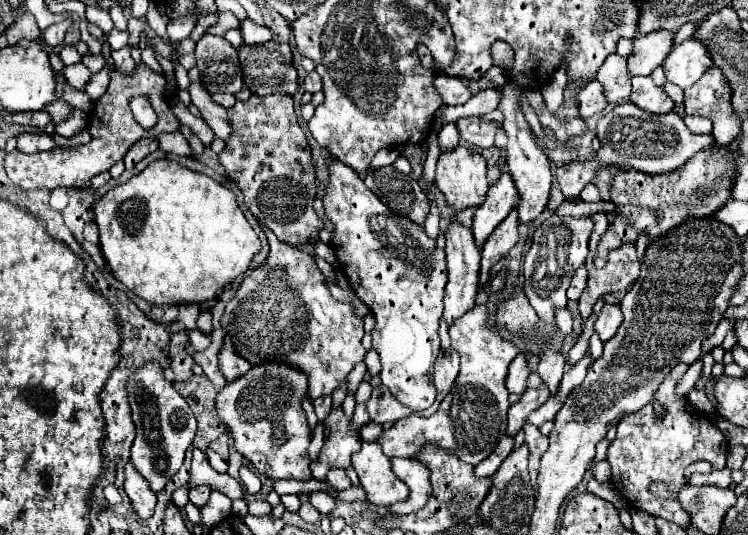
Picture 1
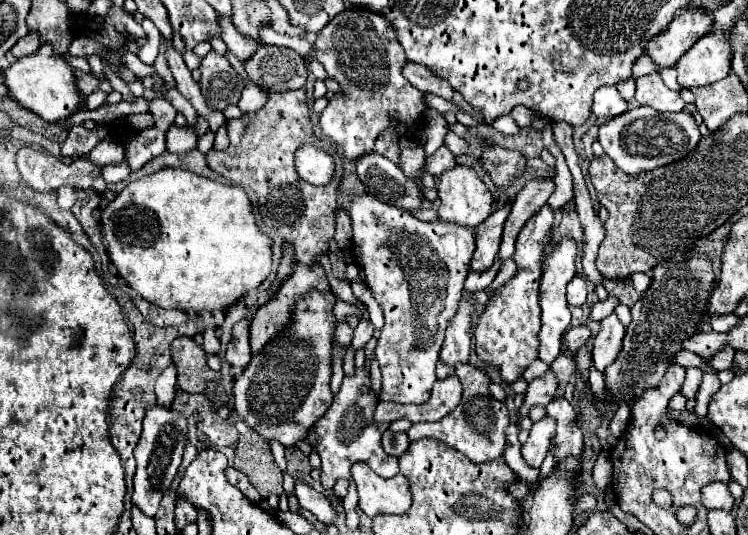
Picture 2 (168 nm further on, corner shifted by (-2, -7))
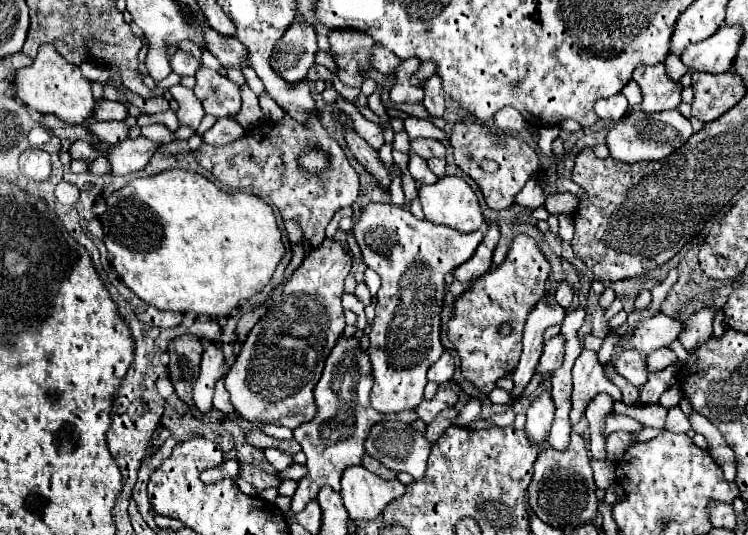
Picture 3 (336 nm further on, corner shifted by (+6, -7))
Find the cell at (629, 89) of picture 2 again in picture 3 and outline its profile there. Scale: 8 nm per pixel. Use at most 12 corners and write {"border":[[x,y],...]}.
{"border":[[632,79],[622,93],[634,107],[642,103],[642,91]]}

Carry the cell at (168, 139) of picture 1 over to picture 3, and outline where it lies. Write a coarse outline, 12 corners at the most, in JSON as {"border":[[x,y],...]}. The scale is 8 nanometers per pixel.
{"border":[[170,87],[180,125],[196,129],[206,113],[194,91]]}

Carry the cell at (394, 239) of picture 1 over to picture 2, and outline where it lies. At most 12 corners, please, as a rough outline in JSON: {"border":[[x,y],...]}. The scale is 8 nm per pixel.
{"border":[[356,195],[382,401],[426,403],[474,231]]}

